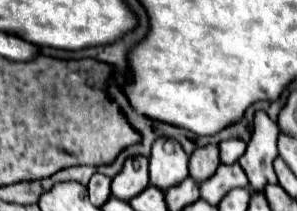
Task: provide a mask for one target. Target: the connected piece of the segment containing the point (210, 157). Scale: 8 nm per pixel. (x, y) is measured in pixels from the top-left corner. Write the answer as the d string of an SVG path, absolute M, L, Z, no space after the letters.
M205 146L195 150L195 154L191 154L189 160L189 176L201 184L207 178L211 178L211 174L215 174L215 170L219 168L219 148L217 146Z

